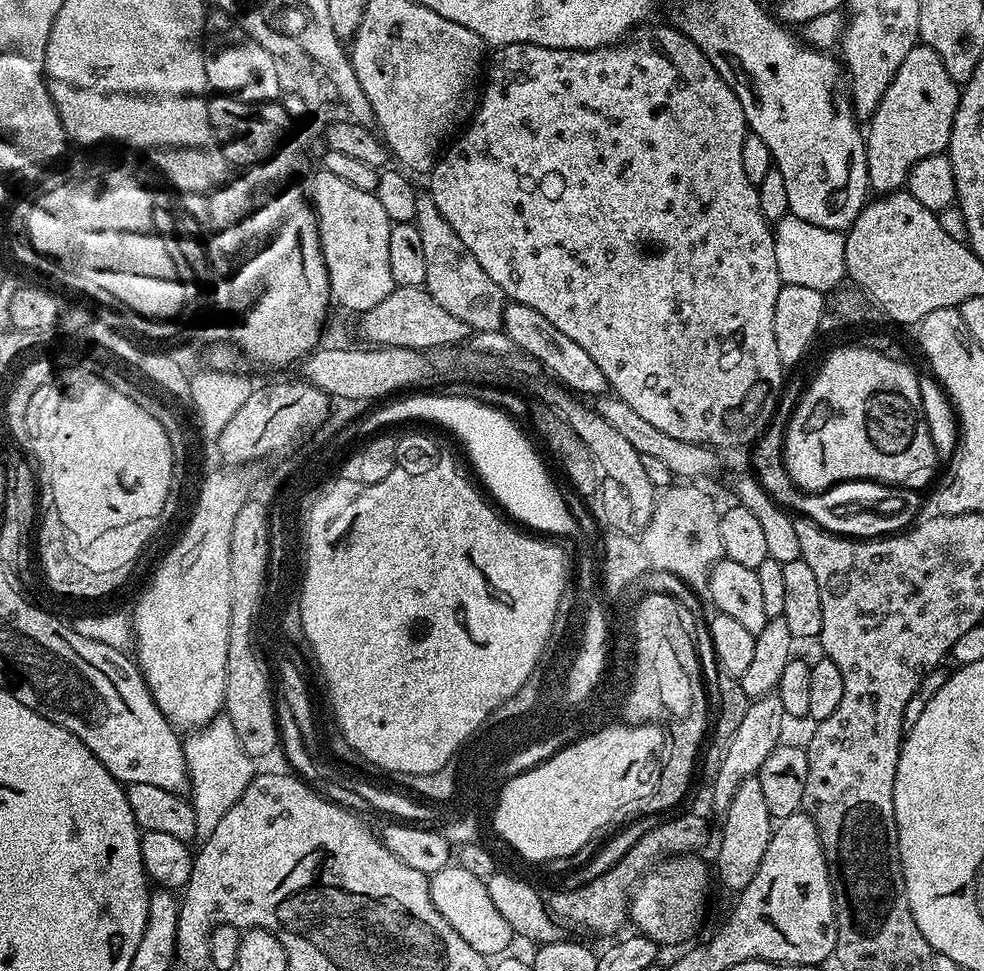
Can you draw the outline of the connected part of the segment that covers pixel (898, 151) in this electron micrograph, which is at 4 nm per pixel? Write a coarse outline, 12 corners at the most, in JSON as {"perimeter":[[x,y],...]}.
{"perimeter":[[924,44],[866,124],[868,183],[901,191],[950,142],[961,85]]}

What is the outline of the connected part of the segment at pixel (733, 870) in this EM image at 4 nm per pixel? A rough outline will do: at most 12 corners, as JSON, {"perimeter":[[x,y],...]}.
{"perimeter":[[759,775],[740,781],[716,852],[739,894],[766,854],[774,817]]}

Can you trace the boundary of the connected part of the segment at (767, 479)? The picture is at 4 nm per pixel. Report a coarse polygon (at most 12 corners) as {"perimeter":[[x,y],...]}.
{"perimeter":[[789,409],[750,448],[775,504],[853,538],[899,534],[921,515],[908,486],[849,480],[815,494],[784,464]]}

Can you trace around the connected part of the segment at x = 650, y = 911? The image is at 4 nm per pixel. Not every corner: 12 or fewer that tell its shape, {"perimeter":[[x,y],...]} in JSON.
{"perimeter":[[673,854],[628,902],[635,931],[660,946],[704,920],[710,868]]}

